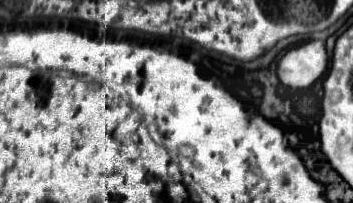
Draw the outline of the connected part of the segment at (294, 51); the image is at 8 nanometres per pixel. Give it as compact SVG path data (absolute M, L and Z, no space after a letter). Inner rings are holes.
M323 40L287 50L277 62L277 78L289 88L309 88L327 70L327 50Z

